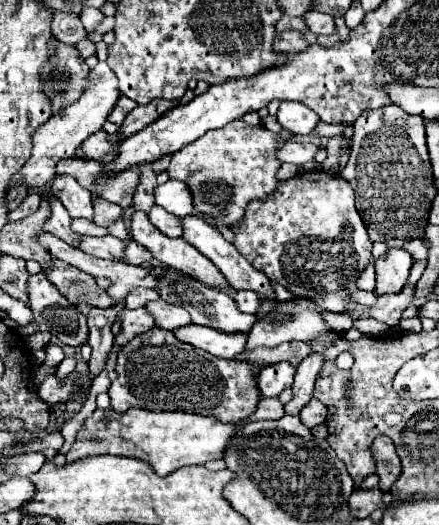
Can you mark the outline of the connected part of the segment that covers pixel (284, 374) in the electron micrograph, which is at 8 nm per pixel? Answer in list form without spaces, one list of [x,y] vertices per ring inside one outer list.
[[[277,362],[275,366],[267,366],[261,370],[257,386],[263,396],[279,396],[281,390],[291,388],[293,374],[295,366],[289,366],[289,362]]]

